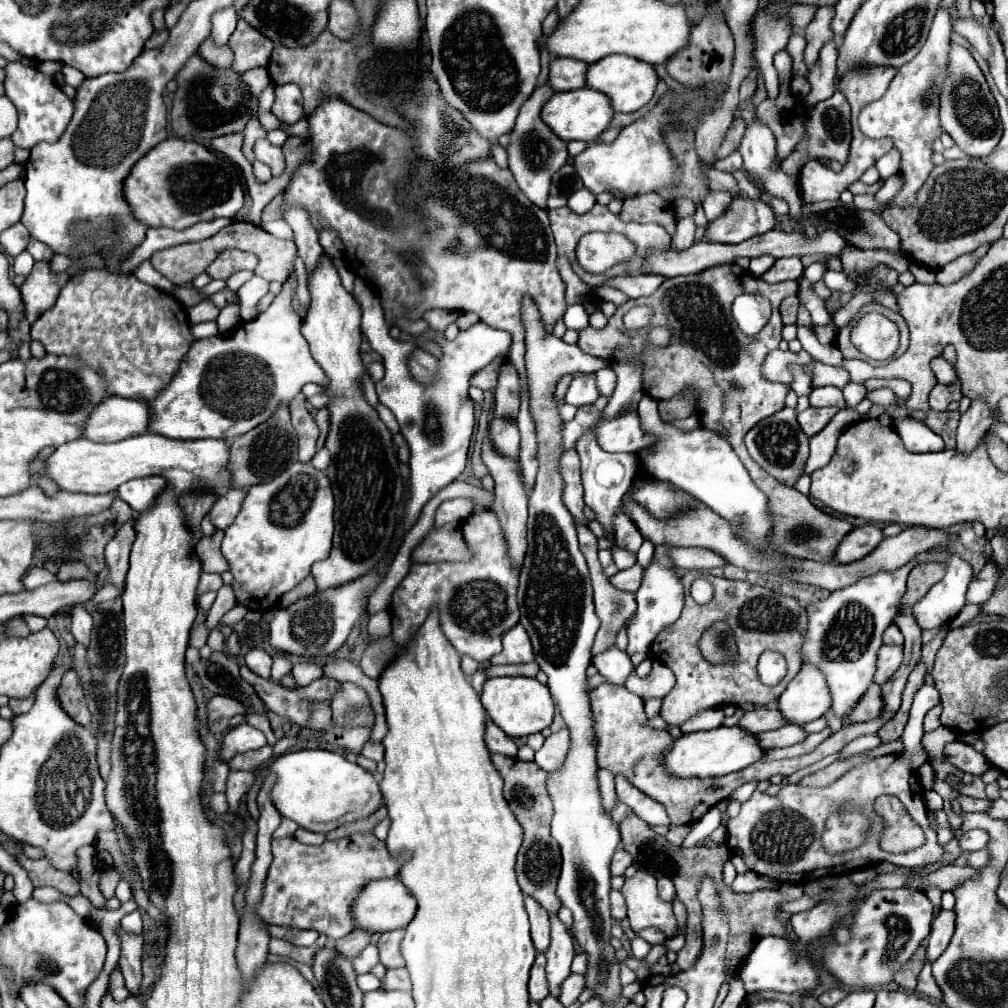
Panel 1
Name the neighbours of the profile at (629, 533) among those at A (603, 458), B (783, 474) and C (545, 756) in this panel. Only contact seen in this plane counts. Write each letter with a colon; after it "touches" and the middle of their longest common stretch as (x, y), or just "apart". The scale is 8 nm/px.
A: touches (611, 525)
B: apart
C: apart

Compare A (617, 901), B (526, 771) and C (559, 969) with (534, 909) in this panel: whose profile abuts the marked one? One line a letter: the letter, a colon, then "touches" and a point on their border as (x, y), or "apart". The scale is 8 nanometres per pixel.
A: apart
B: touches (539, 902)
C: touches (549, 933)

